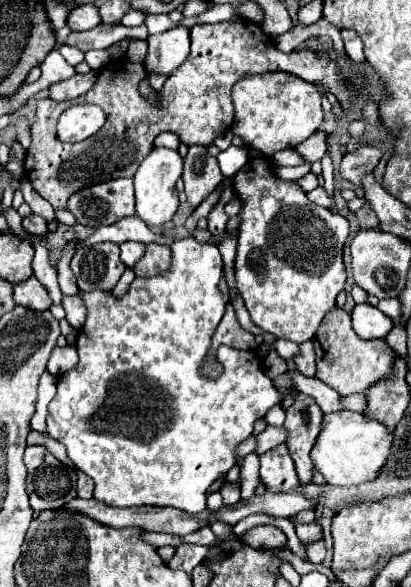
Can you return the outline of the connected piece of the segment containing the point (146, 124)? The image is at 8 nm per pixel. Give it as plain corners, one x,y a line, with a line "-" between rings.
238,18
218,24
194,24
190,34
190,56
176,68
176,72
172,72
172,76
168,76
164,90
160,92
162,106
146,102
138,92
138,84
146,78
142,64
122,58
120,62
110,62
104,66
92,92
72,100
72,104
98,104
106,112
104,128
80,144
64,144
56,136
58,116
72,104
54,100
38,102
38,118
32,126
32,146
26,152
24,168
26,178
42,198
46,198
54,208
66,208
68,196
88,184
122,176
132,178
138,170
138,164
154,148
152,142
160,132
176,133
187,146
210,146
216,136
232,126
232,86
246,76
288,72
310,84
326,86
338,98
344,110
350,110
352,102
356,100
356,92
348,86
344,74
338,70
336,60
324,52
314,52
312,48
284,54
274,46
272,38
262,32
260,24
250,20

